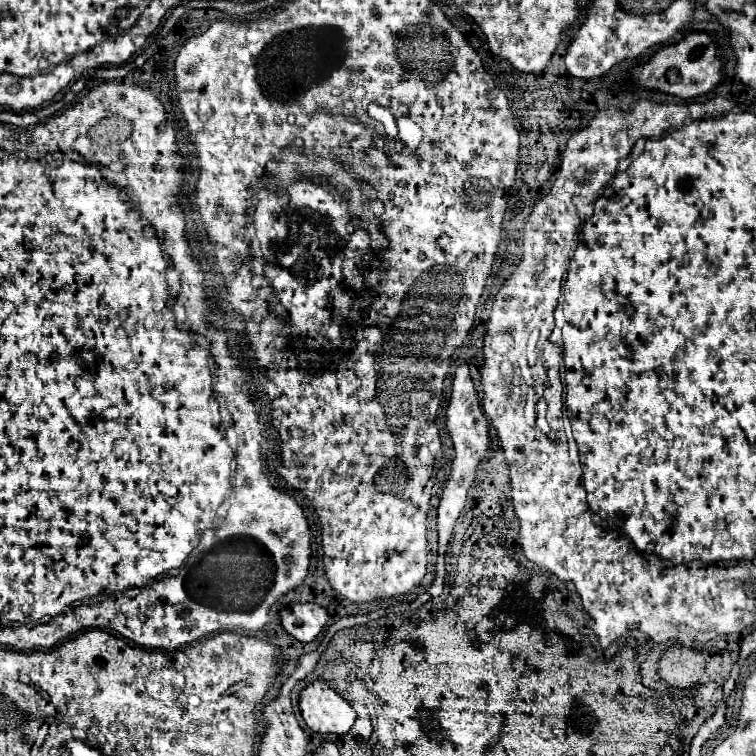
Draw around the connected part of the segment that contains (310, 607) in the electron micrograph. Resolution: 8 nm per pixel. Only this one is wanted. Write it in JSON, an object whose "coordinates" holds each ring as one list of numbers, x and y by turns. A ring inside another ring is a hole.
{"coordinates":[[294,604,280,616,284,630,300,642,312,642,328,622,328,612,318,604]]}

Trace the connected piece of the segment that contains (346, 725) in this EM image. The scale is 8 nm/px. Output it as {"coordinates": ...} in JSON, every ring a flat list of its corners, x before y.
{"coordinates":[[322,680,312,682,302,692,300,710,304,722,316,734,344,736,356,720,354,708]]}

